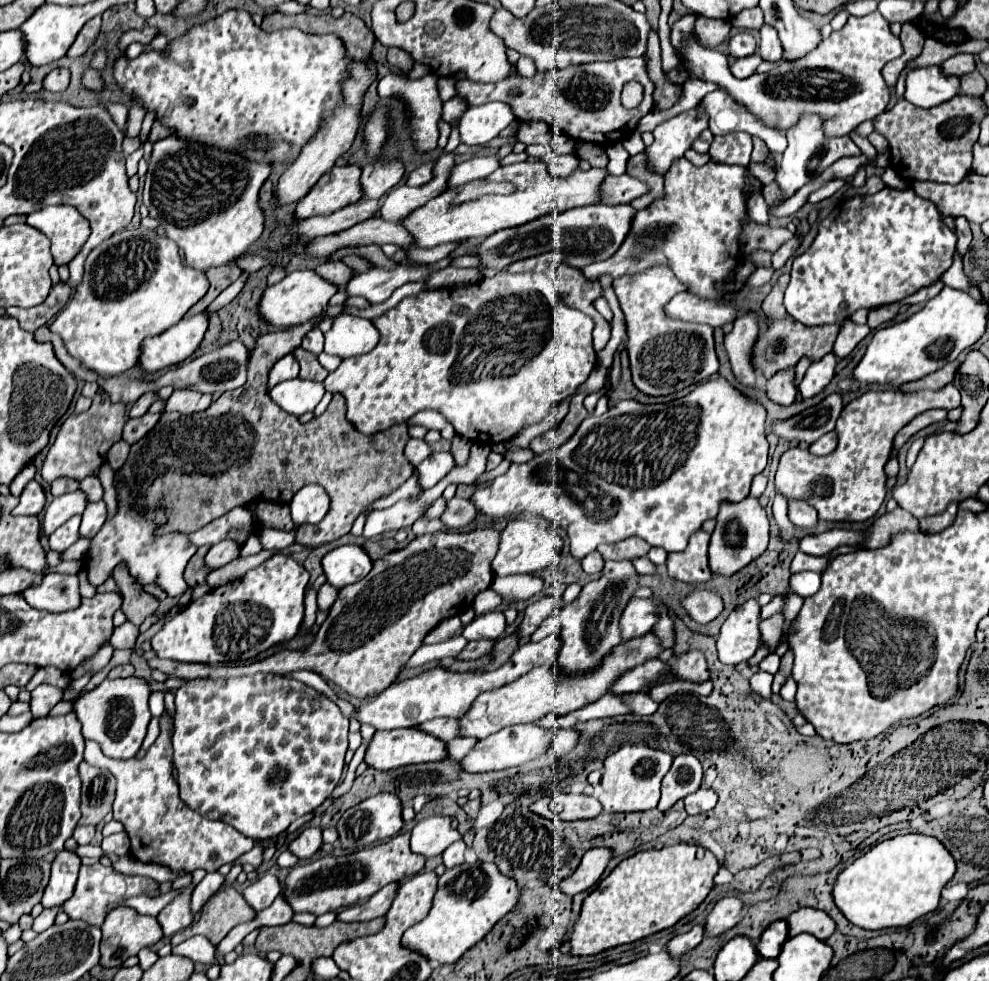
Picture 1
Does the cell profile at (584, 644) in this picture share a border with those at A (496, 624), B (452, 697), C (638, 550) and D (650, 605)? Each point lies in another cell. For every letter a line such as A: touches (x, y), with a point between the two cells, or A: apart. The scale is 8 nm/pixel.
A: apart
B: touches (559, 647)
C: touches (619, 560)
D: touches (621, 618)

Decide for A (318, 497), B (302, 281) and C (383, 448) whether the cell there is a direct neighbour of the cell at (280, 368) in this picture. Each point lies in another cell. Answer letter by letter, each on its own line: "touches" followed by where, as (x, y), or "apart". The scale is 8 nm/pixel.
A: apart
B: apart
C: touches (273, 365)

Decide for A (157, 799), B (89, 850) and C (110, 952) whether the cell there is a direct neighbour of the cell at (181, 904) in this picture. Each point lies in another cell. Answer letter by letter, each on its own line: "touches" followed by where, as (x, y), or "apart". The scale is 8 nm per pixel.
A: touches (200, 868)
B: apart
C: touches (160, 926)

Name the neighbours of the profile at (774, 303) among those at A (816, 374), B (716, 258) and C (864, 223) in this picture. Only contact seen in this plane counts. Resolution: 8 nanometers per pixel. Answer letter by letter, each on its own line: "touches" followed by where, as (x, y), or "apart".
A: apart
B: apart
C: touches (783, 296)

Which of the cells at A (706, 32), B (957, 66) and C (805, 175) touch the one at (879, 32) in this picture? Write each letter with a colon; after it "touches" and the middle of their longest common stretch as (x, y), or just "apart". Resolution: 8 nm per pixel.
A: touches (708, 47)
B: apart
C: touches (821, 125)

